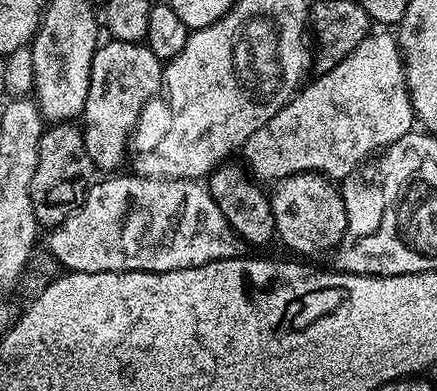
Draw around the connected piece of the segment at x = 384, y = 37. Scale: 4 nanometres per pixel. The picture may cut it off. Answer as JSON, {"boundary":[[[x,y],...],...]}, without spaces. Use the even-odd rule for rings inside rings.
{"boundary":[[[372,31],[361,42],[361,46],[353,50],[353,54],[333,66],[333,70],[316,75],[311,85],[308,83],[296,92],[295,97],[281,111],[273,114],[265,126],[258,128],[249,137],[241,149],[241,156],[247,159],[246,167],[256,181],[278,182],[298,172],[318,172],[332,181],[342,182],[364,162],[412,131],[416,119],[407,89],[403,54],[399,51],[398,39],[387,32],[390,31]]]}

